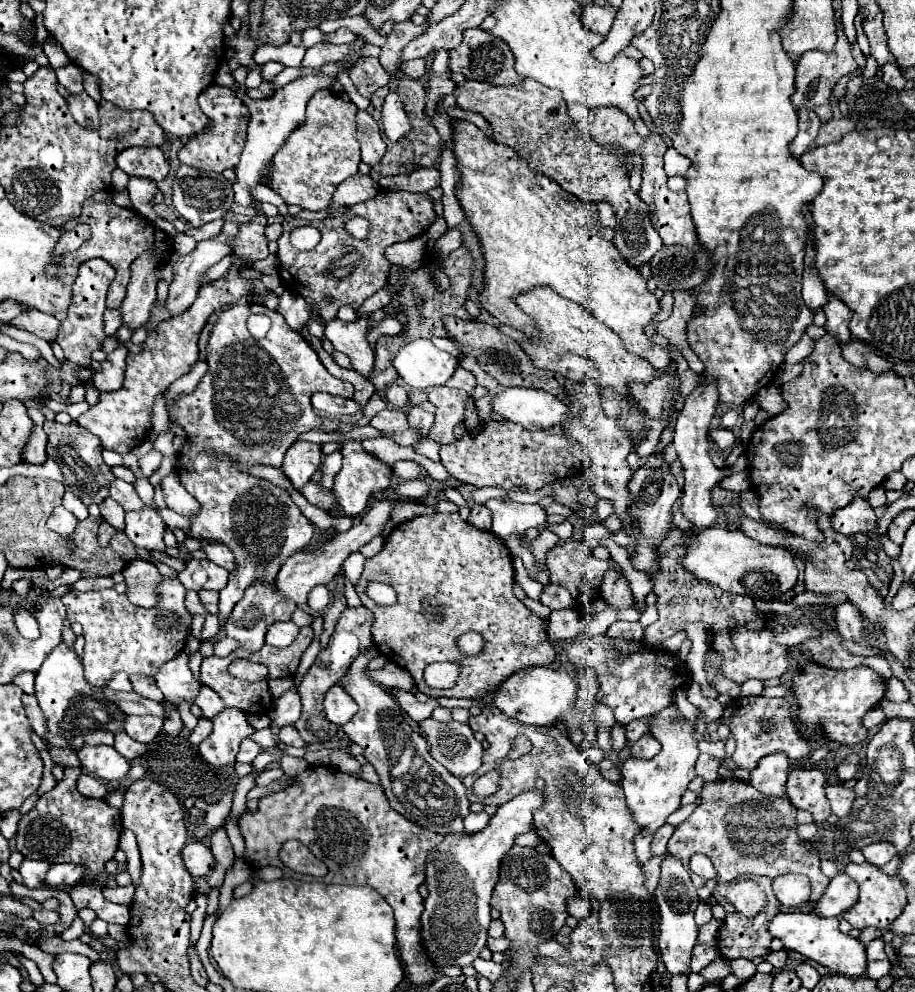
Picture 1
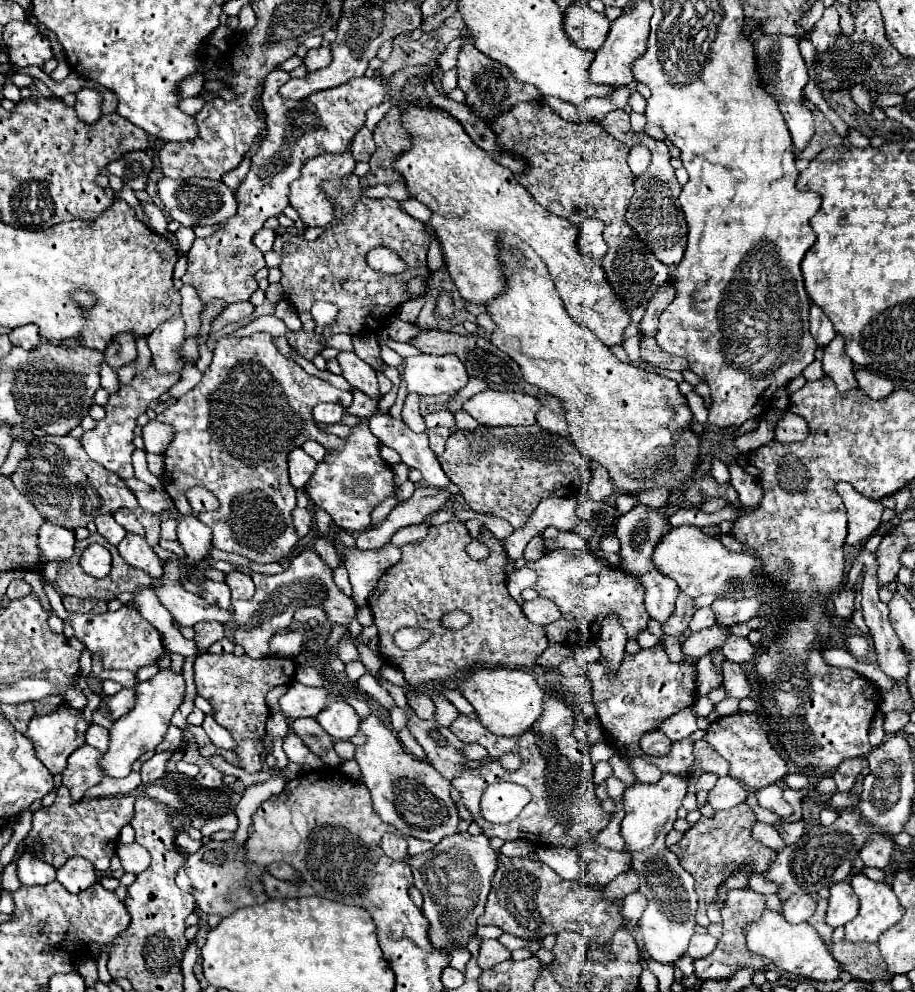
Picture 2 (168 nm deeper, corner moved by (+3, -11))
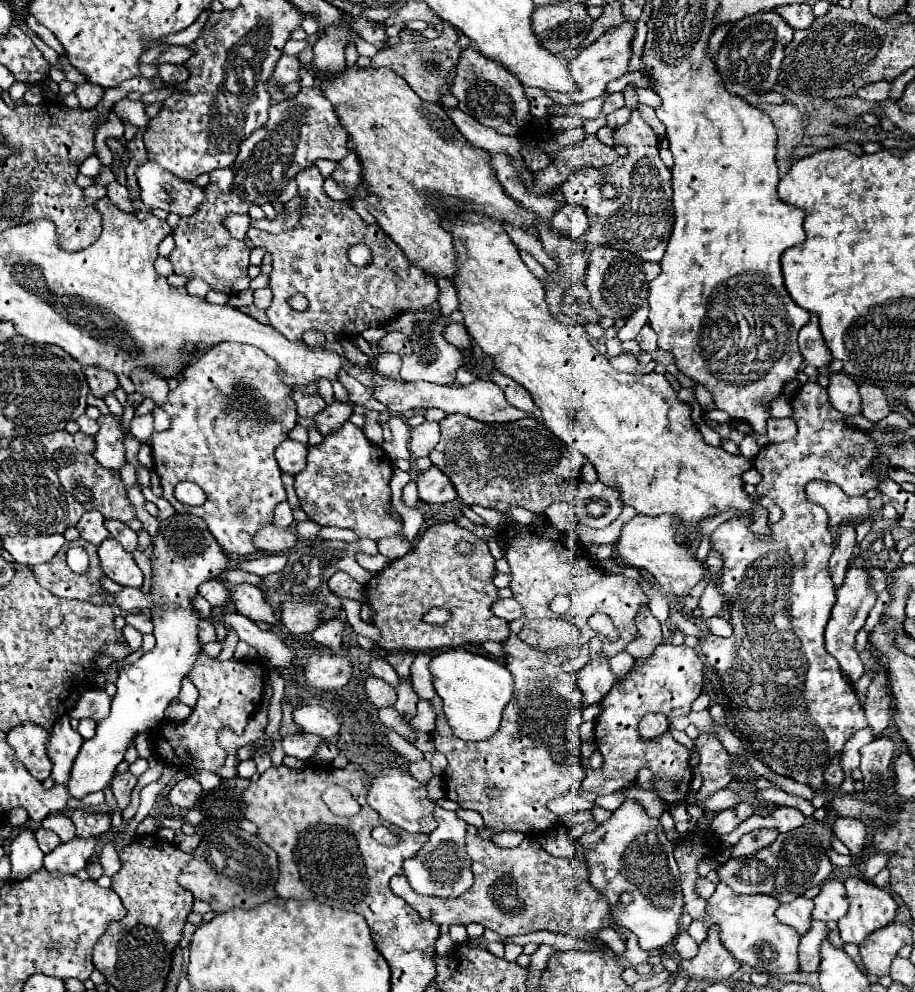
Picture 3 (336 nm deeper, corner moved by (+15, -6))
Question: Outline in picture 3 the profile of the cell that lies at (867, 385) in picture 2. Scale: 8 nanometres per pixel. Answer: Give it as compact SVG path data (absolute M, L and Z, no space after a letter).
M863 383L859 387L859 393L861 393L861 399L863 399L863 415L871 421L871 423L879 423L881 419L885 419L891 409L889 409L889 403L887 403L887 397L885 393L881 391L881 387L877 385L869 385L869 383Z

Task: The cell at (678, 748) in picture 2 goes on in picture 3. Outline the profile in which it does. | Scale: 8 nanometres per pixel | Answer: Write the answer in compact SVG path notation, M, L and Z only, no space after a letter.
M661 645L653 659L645 663L635 661L635 671L623 681L615 683L609 695L601 701L603 711L595 721L595 743L603 753L603 767L589 769L579 791L593 791L597 795L609 795L627 789L637 779L637 771L647 767L653 773L653 791L665 803L681 803L689 795L689 783L693 771L689 767L689 749L673 737L643 739L637 733L639 719L647 713L663 713L667 717L679 717L691 712L691 705L703 689L703 661L699 653L687 645Z

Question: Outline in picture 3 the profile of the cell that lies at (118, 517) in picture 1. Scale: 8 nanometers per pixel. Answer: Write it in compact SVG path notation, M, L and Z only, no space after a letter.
M87 511L77 523L81 539L85 539L93 545L99 545L101 541L105 541L109 537L109 531L105 529L103 521L105 521L105 517L99 511Z

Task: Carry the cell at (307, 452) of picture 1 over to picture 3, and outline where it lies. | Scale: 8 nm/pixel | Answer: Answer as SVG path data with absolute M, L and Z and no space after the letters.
M285 439L275 449L275 459L285 473L297 475L305 469L305 463L307 463L307 445L293 439Z

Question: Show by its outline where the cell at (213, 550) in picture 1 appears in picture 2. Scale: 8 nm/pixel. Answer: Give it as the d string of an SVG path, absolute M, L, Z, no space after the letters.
M227 572L225 584L231 588L231 598L249 598L255 592L251 576L245 576L241 572Z

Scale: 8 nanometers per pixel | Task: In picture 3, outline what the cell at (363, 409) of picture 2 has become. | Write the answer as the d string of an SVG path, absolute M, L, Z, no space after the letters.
M333 401L333 405L325 407L325 411L321 411L313 423L317 427L317 431L327 437L327 435L333 435L349 417L351 417L351 411L353 407L349 403L339 403L339 401Z

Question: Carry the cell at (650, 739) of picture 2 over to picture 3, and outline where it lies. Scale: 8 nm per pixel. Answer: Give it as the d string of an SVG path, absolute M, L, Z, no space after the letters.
M653 713L653 715L645 715L639 723L639 733L643 739L653 739L657 735L663 735L665 731L669 731L669 721L665 715L661 713Z

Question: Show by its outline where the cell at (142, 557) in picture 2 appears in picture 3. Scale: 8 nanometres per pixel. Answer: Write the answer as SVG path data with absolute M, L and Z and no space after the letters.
M105 539L99 545L99 561L105 577L111 581L123 587L143 587L141 569L115 539Z

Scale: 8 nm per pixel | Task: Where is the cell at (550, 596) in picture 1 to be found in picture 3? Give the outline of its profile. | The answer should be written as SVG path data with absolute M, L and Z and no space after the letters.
M499 599L499 601L495 601L491 605L491 611L499 619L503 619L507 623L511 623L511 621L515 621L515 619L521 617L521 605L515 599Z

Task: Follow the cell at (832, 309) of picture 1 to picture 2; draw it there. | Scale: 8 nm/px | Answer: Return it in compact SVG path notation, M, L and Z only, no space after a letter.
M837 334L823 350L823 370L833 378L839 392L847 392L857 388L857 380L853 376L853 362L845 354L845 340Z

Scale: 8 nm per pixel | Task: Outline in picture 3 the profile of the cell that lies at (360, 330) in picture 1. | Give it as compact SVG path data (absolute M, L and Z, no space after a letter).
M341 371L341 379L339 379L339 381L341 381L341 385L347 389L349 399L351 399L353 405L361 405L361 407L365 407L365 409L373 409L373 411L379 411L379 413L387 411L385 405L377 403L377 401L369 395L369 389L367 389L367 387L361 387L361 383L357 383L357 379L345 375L345 371Z

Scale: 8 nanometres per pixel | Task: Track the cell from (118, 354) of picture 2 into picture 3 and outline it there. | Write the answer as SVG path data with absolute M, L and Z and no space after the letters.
M87 367L85 375L87 375L91 395L97 399L103 399L107 393L113 393L119 387L117 375L109 373L109 371L101 371L99 367Z

